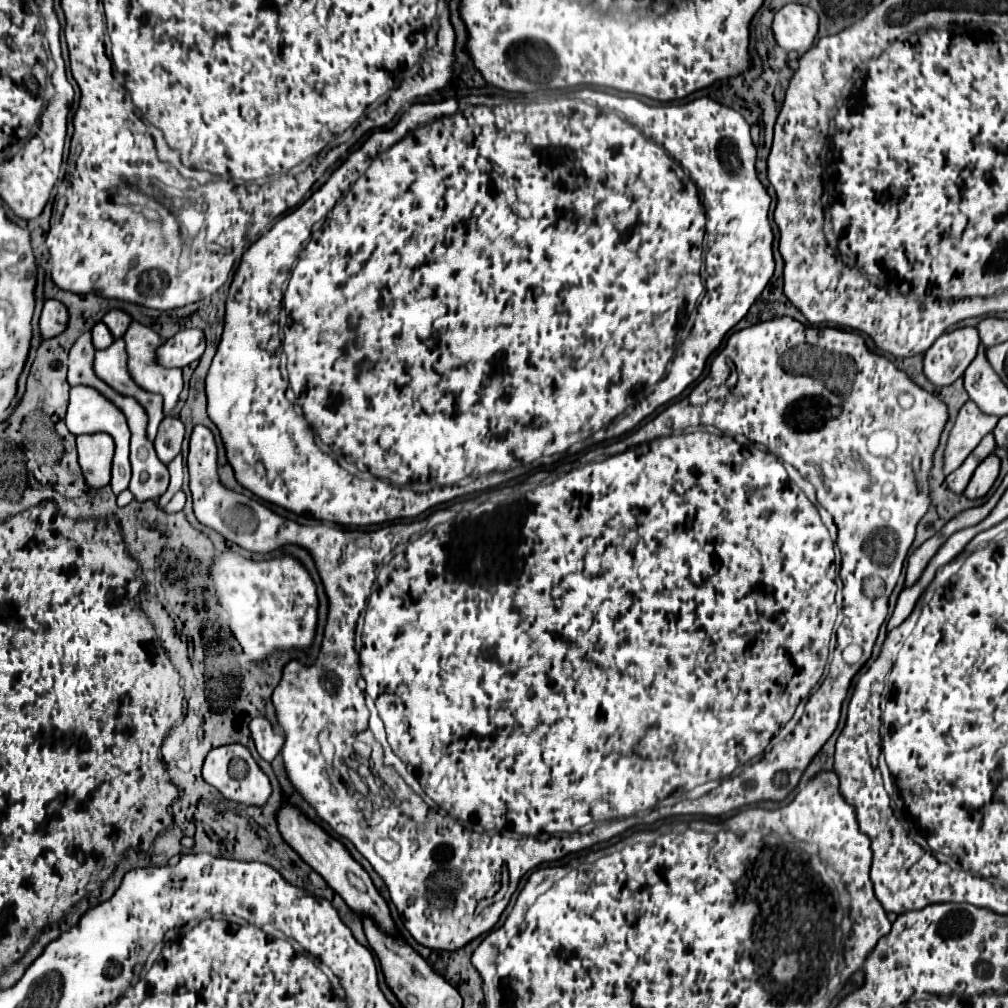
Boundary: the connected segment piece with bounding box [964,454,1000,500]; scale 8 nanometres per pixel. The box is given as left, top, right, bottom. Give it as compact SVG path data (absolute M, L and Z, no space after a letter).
M990 454L990 456L976 468L974 476L970 478L970 482L968 482L966 490L964 490L964 496L966 496L968 500L980 500L980 498L992 488L998 472L1000 472L1000 460L998 460L994 454Z

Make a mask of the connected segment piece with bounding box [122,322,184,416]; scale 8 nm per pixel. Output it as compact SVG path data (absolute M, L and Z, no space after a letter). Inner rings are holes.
M132 322L122 338L124 338L124 342L126 342L128 374L132 376L132 380L134 380L142 390L160 394L160 396L164 398L164 414L168 416L168 414L174 410L174 406L178 404L178 396L180 396L182 386L184 386L184 382L182 382L182 370L178 370L178 368L162 368L162 366L158 366L158 364L154 362L154 350L160 346L162 340L160 340L160 336L158 336L154 330L142 326L140 322Z

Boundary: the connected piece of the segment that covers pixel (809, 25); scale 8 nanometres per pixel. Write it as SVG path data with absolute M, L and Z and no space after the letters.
M786 4L774 14L772 32L786 52L808 52L818 32L818 16L804 4Z

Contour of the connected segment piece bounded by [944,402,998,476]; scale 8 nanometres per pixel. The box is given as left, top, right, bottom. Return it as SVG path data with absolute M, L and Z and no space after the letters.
M966 402L960 408L956 416L956 424L950 430L950 436L944 448L944 474L946 476L962 466L962 462L980 444L980 440L988 432L994 430L996 422L998 418L986 416L978 408L974 408L974 402Z

